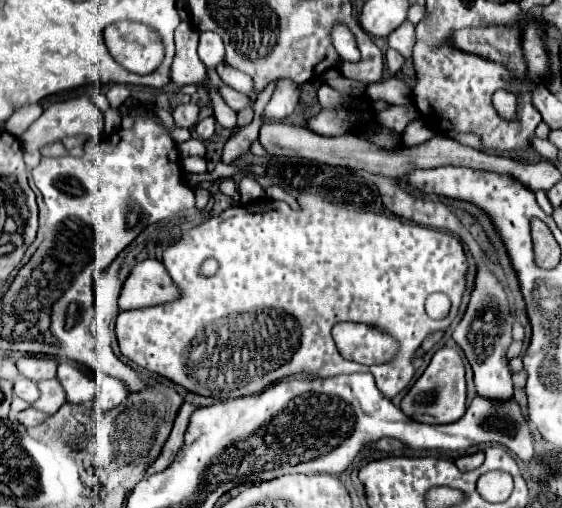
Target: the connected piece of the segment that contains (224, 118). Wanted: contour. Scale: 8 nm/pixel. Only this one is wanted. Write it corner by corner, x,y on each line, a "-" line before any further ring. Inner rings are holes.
208,86
206,92
208,92
211,101
213,101
214,110
218,111
218,115
213,115
216,122
226,129
233,129
237,119
236,112
224,102
217,90

